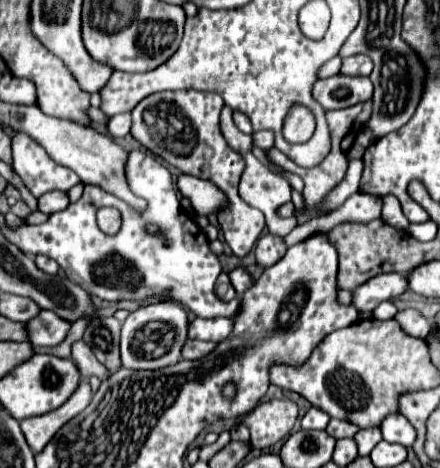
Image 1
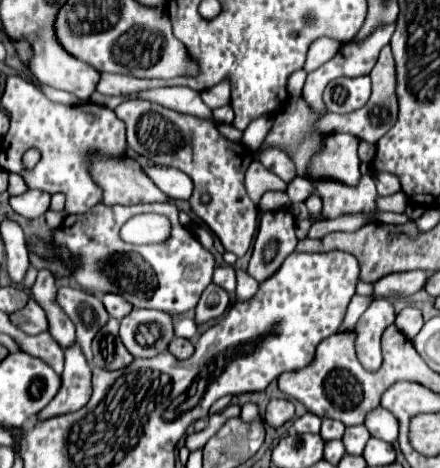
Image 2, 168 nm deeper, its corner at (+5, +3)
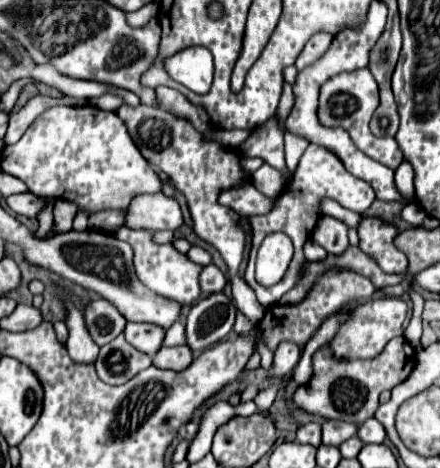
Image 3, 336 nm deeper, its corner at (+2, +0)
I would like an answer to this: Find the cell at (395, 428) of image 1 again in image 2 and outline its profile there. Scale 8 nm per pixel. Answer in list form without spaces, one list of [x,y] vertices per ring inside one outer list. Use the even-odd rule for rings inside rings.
[[[378,406],[368,416],[364,426],[374,438],[380,438],[384,442],[396,442],[398,438],[398,420],[394,414],[390,414],[386,408]]]

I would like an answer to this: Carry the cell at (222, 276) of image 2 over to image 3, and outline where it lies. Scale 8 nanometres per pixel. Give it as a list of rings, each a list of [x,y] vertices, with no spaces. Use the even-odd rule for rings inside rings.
[[[213,263],[207,265],[207,267],[203,267],[203,271],[201,271],[201,275],[199,275],[199,285],[201,285],[201,291],[203,291],[205,295],[215,293],[215,291],[223,291],[225,283],[227,283],[225,275],[223,275]]]

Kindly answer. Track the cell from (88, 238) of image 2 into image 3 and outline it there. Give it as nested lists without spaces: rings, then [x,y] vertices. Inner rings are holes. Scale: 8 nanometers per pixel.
[[[123,227],[115,233],[115,237],[119,237],[121,241],[129,241],[129,245],[133,245],[135,251],[135,271],[137,277],[155,293],[161,293],[163,297],[173,297],[175,301],[181,301],[181,305],[191,305],[193,301],[199,299],[201,289],[199,289],[199,273],[201,273],[201,265],[195,265],[187,259],[187,255],[181,255],[173,249],[171,243],[165,245],[155,245],[151,241],[153,233],[145,233],[145,231],[135,231],[129,227]]]

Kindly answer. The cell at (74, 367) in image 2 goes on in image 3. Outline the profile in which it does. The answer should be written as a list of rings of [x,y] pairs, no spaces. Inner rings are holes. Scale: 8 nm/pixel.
[[[65,301],[65,309],[67,309],[67,317],[65,317],[65,325],[69,329],[69,339],[67,339],[67,351],[69,351],[69,357],[77,363],[93,363],[97,359],[97,353],[99,353],[99,347],[95,345],[95,341],[91,339],[89,331],[87,331],[87,325],[85,325],[85,319],[83,315],[79,313],[79,309]]]

